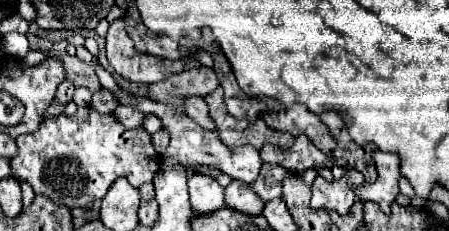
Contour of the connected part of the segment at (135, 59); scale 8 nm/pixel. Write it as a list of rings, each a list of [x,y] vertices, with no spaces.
[[[115,20],[107,32],[107,60],[111,68],[125,80],[139,84],[161,82],[167,76],[163,74],[163,60],[157,56],[141,54],[133,48],[131,38],[125,32],[125,22]]]

